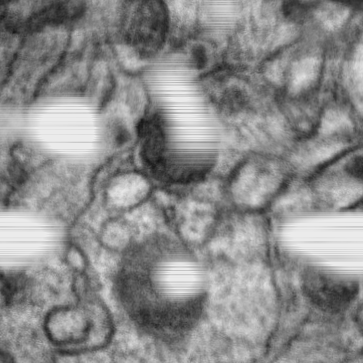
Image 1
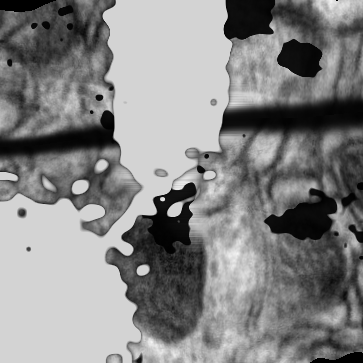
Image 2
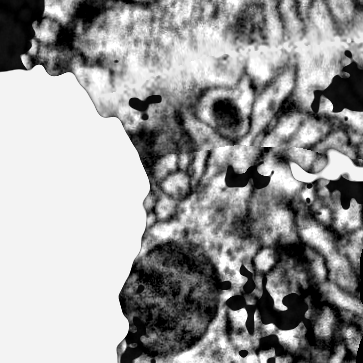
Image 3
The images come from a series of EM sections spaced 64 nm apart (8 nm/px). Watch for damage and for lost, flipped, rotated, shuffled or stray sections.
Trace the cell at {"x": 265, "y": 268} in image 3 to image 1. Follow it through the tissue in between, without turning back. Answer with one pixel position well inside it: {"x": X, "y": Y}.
{"x": 77, "y": 259}

